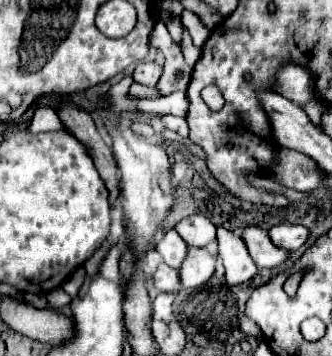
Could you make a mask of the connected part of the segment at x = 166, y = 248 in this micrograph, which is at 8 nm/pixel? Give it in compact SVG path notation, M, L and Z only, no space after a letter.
M166 231L158 241L156 241L156 251L164 257L164 261L174 267L180 269L180 263L186 259L188 255L188 245L184 243L184 239L174 231Z

